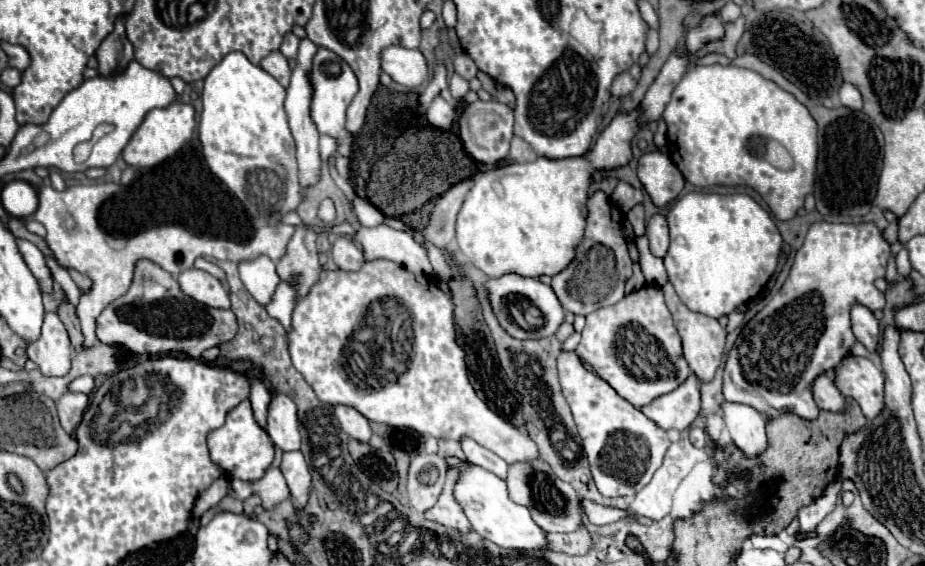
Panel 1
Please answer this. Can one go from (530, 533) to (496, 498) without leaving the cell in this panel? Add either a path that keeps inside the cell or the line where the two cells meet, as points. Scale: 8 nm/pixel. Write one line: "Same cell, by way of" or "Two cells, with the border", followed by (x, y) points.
Same cell, by way of (510, 521)

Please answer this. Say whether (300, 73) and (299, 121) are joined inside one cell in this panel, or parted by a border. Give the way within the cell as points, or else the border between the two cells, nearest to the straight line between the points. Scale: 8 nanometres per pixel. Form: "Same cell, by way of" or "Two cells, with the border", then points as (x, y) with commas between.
Same cell, by way of (297, 97)

